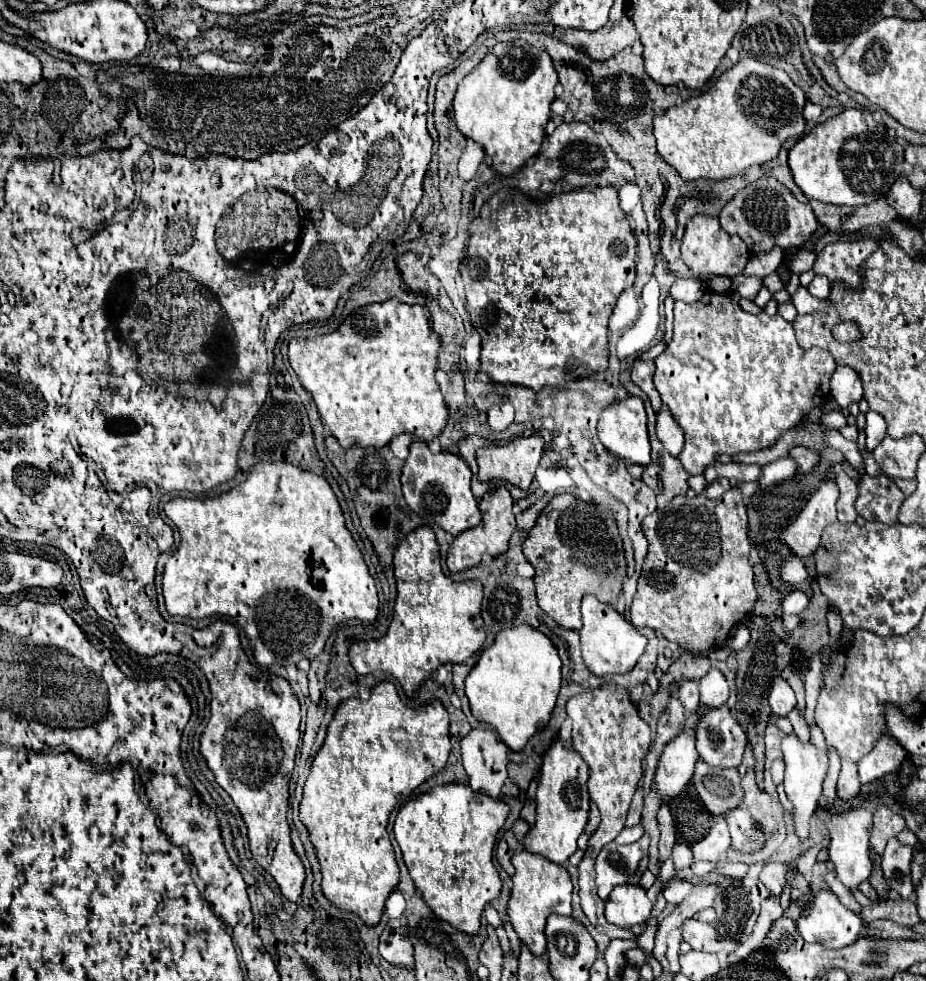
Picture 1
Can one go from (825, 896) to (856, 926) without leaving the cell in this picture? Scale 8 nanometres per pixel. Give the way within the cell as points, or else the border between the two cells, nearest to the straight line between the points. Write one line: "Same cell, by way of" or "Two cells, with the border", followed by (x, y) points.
Same cell, by way of (841, 912)

